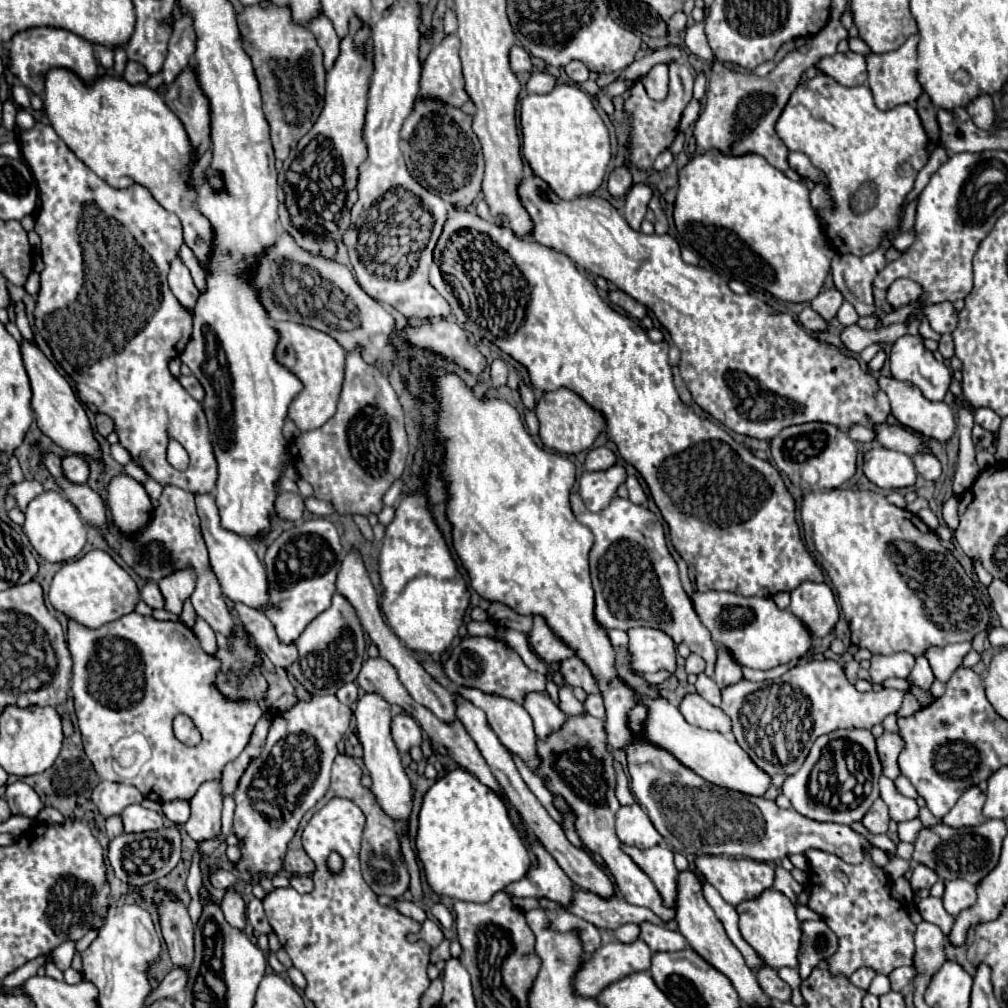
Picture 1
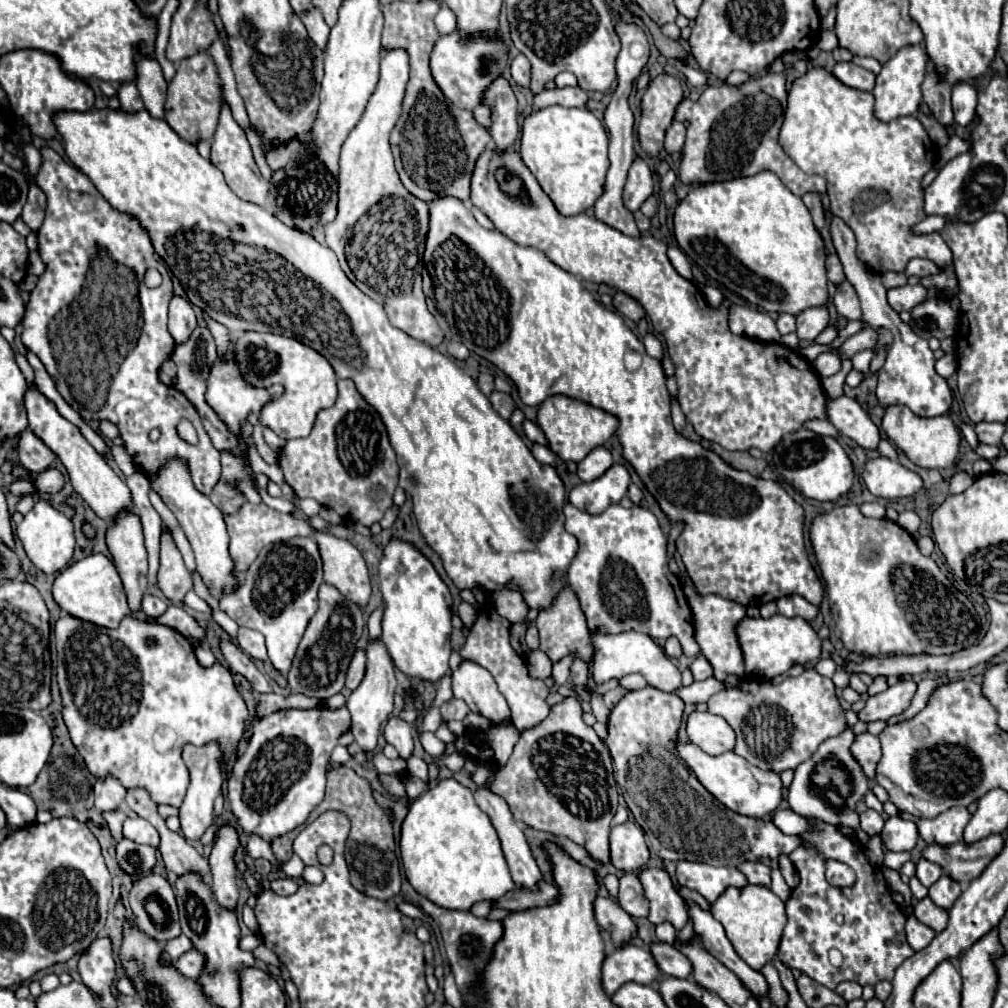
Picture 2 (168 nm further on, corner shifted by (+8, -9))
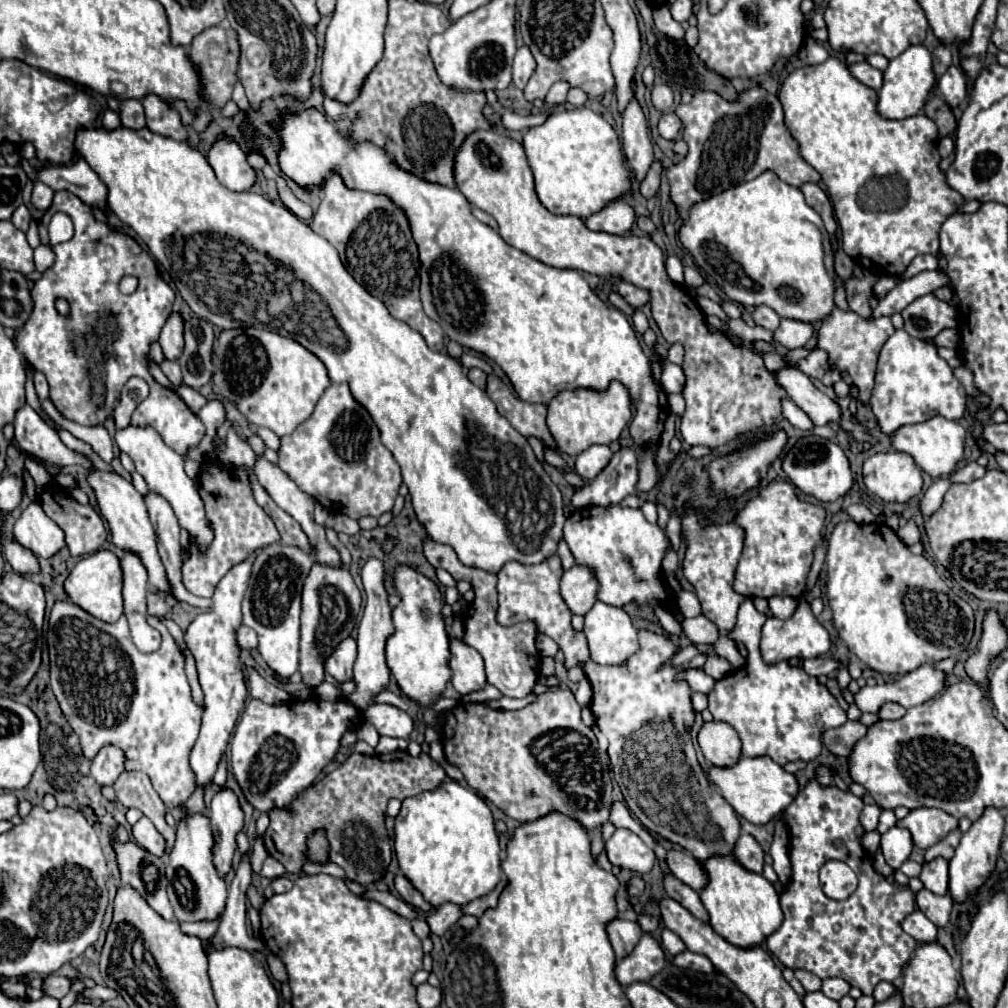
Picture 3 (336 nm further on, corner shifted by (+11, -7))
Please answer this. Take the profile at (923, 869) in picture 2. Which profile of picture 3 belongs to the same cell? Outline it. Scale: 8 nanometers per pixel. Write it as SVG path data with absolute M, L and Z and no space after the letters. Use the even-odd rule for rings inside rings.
M958 831L950 833L950 835L944 837L940 843L932 845L930 849L926 849L924 863L926 863L926 861L932 861L934 857L944 857L946 861L950 861L950 857L954 857L954 851L956 851L956 847L958 847L958 841L960 841L960 833L958 833Z

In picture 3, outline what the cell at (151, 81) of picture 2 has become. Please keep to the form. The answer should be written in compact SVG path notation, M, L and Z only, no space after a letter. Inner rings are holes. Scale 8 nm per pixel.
M150 93L142 99L144 111L146 111L146 125L150 131L178 139L178 141L186 141L188 139L188 131L180 121L178 111L166 103L162 97Z

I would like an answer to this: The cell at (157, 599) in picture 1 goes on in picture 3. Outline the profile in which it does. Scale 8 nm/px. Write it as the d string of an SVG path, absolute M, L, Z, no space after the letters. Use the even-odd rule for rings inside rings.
M148 593L148 615L156 615L156 617L164 617L168 613L168 605L164 603L164 599L156 593Z

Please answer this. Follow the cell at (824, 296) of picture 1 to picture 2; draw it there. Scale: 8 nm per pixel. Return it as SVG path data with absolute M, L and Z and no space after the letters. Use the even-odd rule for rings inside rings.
M813 307L813 309L807 309L803 313L799 313L797 317L797 337L801 341L813 341L829 323L829 313L825 307Z

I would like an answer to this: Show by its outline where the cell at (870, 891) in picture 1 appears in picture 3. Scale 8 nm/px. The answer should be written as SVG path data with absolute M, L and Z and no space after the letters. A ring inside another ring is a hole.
M814 779L808 781L804 791L792 801L792 805L784 811L784 821L790 827L790 863L792 863L792 877L784 893L780 895L780 905L784 911L784 923L778 931L774 931L766 939L766 947L784 967L788 969L806 969L818 975L820 979L840 977L848 981L852 987L858 987L864 995L872 995L878 981L896 981L902 975L904 965L912 959L914 949L918 947L916 941L906 935L900 927L906 915L914 911L914 893L908 887L900 887L898 883L890 885L880 873L874 871L870 855L864 851L860 837L864 833L858 815L864 807L864 801L852 793L844 793L838 787L820 787ZM838 859L852 867L858 875L858 889L846 901L832 901L822 893L818 871L820 867L830 861ZM834 927L840 927L834 931Z

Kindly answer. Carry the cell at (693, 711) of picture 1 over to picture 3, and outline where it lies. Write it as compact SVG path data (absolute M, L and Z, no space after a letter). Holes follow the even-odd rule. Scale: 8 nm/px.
M708 721L698 731L698 745L704 757L716 765L734 765L740 757L740 737L732 725L724 721Z

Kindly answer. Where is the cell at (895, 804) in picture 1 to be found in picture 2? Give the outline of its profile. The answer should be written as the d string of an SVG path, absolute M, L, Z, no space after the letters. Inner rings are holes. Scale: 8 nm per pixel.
M891 817L885 821L885 827L881 831L883 843L889 851L911 851L917 843L917 825L913 821L903 821L899 817Z

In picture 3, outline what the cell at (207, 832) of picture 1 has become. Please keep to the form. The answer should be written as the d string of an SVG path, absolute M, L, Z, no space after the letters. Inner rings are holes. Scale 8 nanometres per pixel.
M254 557L246 559L244 563L232 567L216 587L212 597L212 609L208 613L198 615L190 627L184 631L186 647L192 651L198 667L198 679L204 691L204 715L202 715L202 729L196 745L190 753L190 769L196 777L196 787L206 789L212 783L212 777L218 769L220 759L228 749L228 741L236 719L246 701L246 683L242 675L242 663L238 659L238 643L236 643L236 629L240 627L240 601L246 591L246 583L250 577Z

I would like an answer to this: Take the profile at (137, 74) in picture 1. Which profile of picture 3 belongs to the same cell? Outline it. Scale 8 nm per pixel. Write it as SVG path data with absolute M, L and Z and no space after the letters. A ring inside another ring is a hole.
M140 99L120 101L120 119L122 119L122 125L128 129L142 129L146 125L142 101Z

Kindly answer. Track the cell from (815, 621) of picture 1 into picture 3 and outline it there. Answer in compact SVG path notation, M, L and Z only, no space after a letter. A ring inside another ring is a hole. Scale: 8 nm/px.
M770 597L770 613L778 619L788 619L794 615L796 607L798 607L798 599L796 597Z

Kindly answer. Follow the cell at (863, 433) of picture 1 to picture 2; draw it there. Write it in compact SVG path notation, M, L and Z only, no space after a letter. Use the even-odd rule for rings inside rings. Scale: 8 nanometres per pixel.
M809 419L809 421L803 423L803 429L809 429L813 433L817 433L817 435L829 435L829 437L837 437L839 435L839 431L825 419Z

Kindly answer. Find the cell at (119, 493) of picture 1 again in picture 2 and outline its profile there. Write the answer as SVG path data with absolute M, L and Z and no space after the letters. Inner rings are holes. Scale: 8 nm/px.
M121 513L115 523L109 527L107 531L107 547L113 555L115 567L123 579L123 587L125 587L125 595L129 601L129 609L131 611L139 611L141 609L141 599L147 593L147 551L145 551L145 543L143 543L143 529L141 529L141 521L135 513Z

